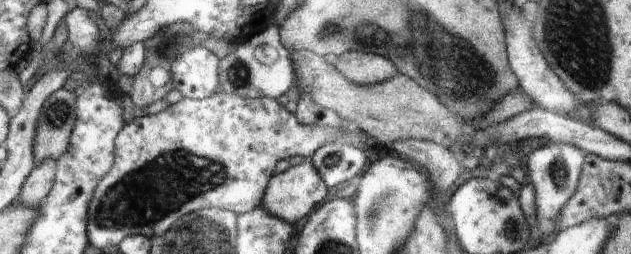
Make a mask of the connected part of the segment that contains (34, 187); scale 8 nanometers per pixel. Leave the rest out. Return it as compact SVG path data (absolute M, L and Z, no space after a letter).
M48 160L38 163L22 185L18 201L29 207L40 205L52 188L56 167L57 161Z

